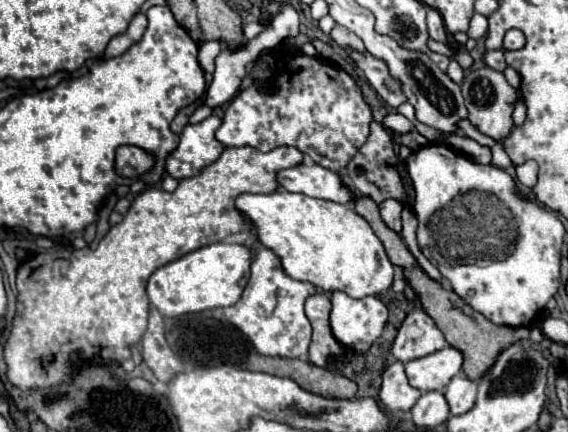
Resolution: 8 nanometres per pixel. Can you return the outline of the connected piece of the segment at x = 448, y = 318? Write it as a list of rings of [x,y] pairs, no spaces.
[[[359,197],[355,201],[355,211],[365,217],[369,221],[369,225],[373,227],[375,235],[383,241],[385,249],[387,249],[387,255],[391,259],[391,263],[395,265],[401,265],[405,269],[405,277],[409,281],[409,285],[415,289],[415,295],[417,299],[421,301],[423,309],[427,309],[427,313],[437,321],[437,327],[441,329],[441,333],[445,335],[447,343],[455,349],[459,349],[465,357],[465,363],[463,363],[463,371],[467,373],[467,377],[471,379],[479,379],[489,367],[491,367],[491,361],[495,361],[495,353],[499,353],[499,349],[505,349],[507,345],[519,341],[519,339],[527,339],[529,337],[529,329],[527,327],[509,327],[509,325],[495,325],[491,323],[489,319],[485,319],[481,313],[473,311],[461,297],[455,295],[453,289],[445,289],[443,285],[431,281],[423,271],[417,269],[415,265],[415,259],[413,255],[407,251],[405,243],[399,239],[399,235],[395,231],[391,231],[379,217],[379,209],[377,205],[369,199],[369,197]]]

